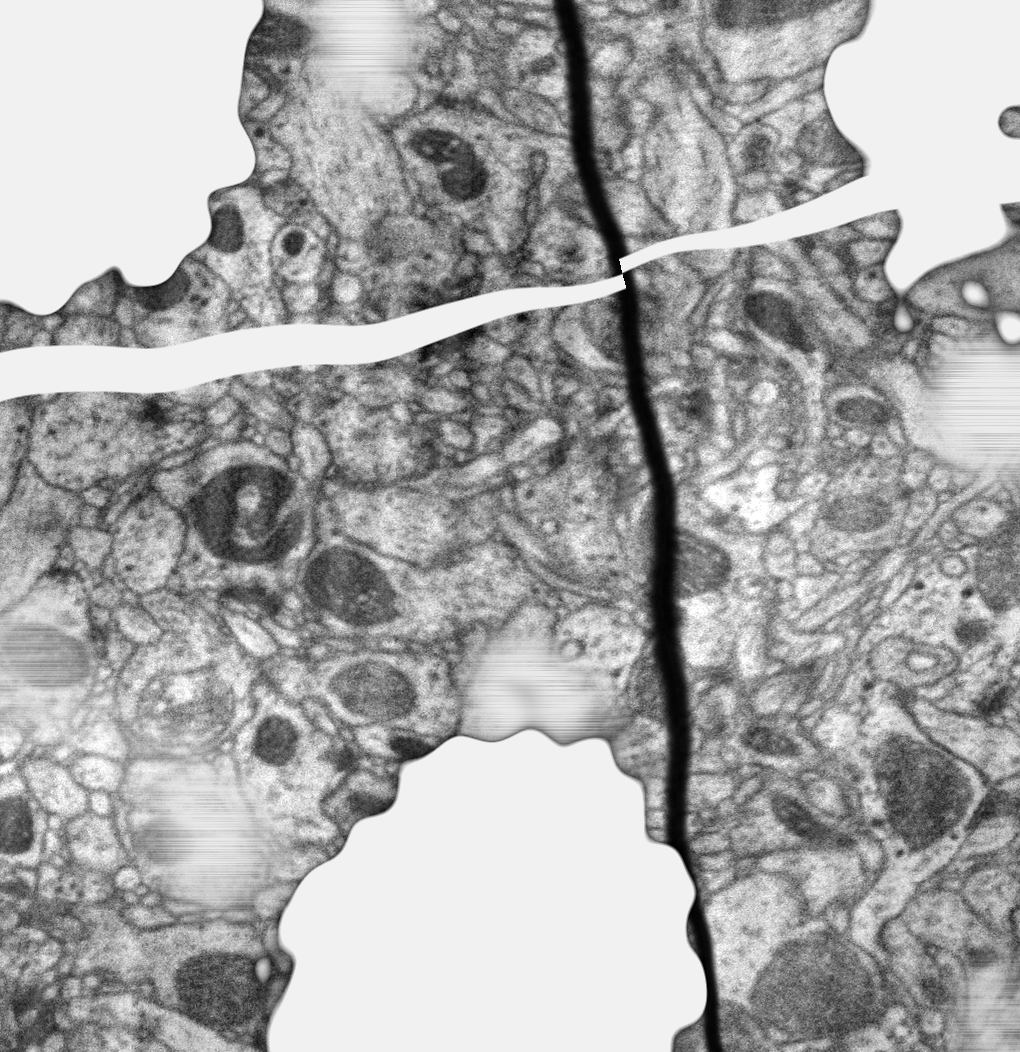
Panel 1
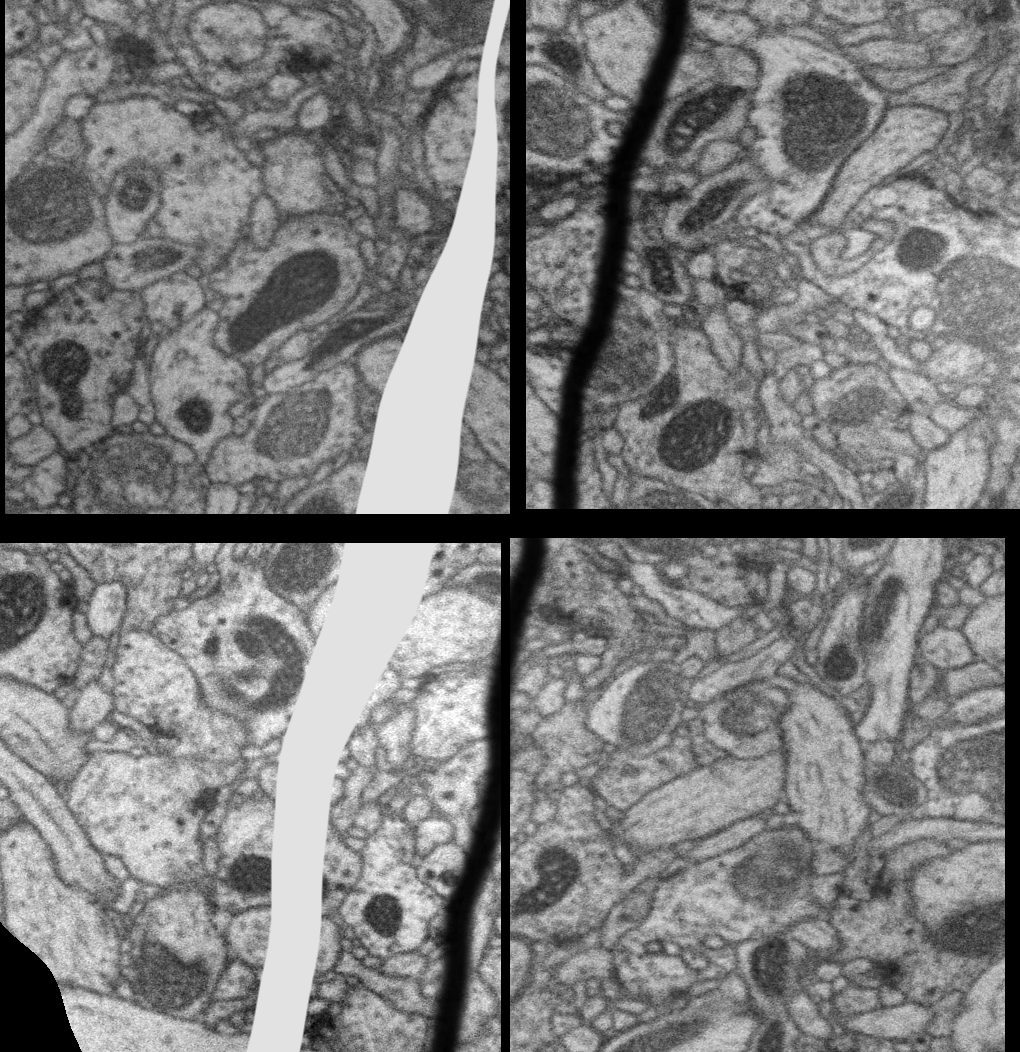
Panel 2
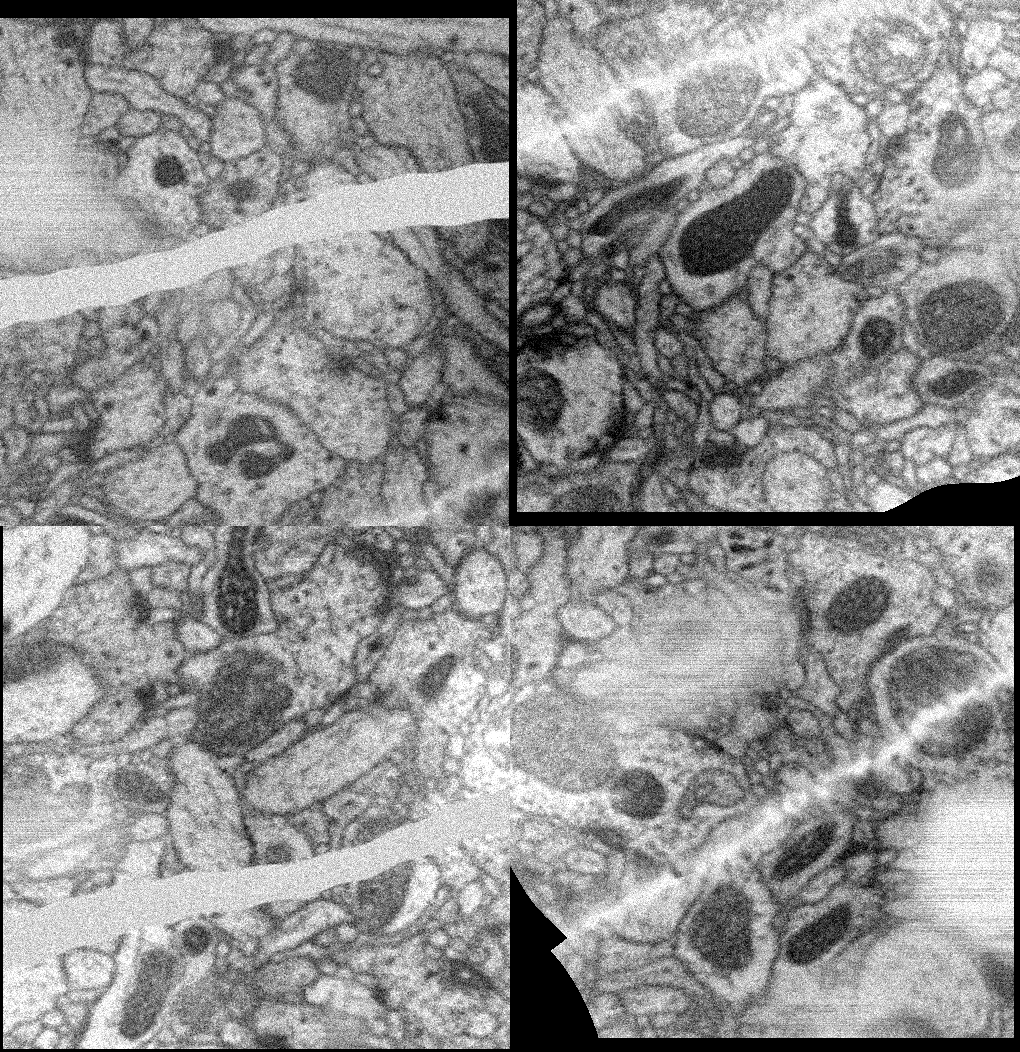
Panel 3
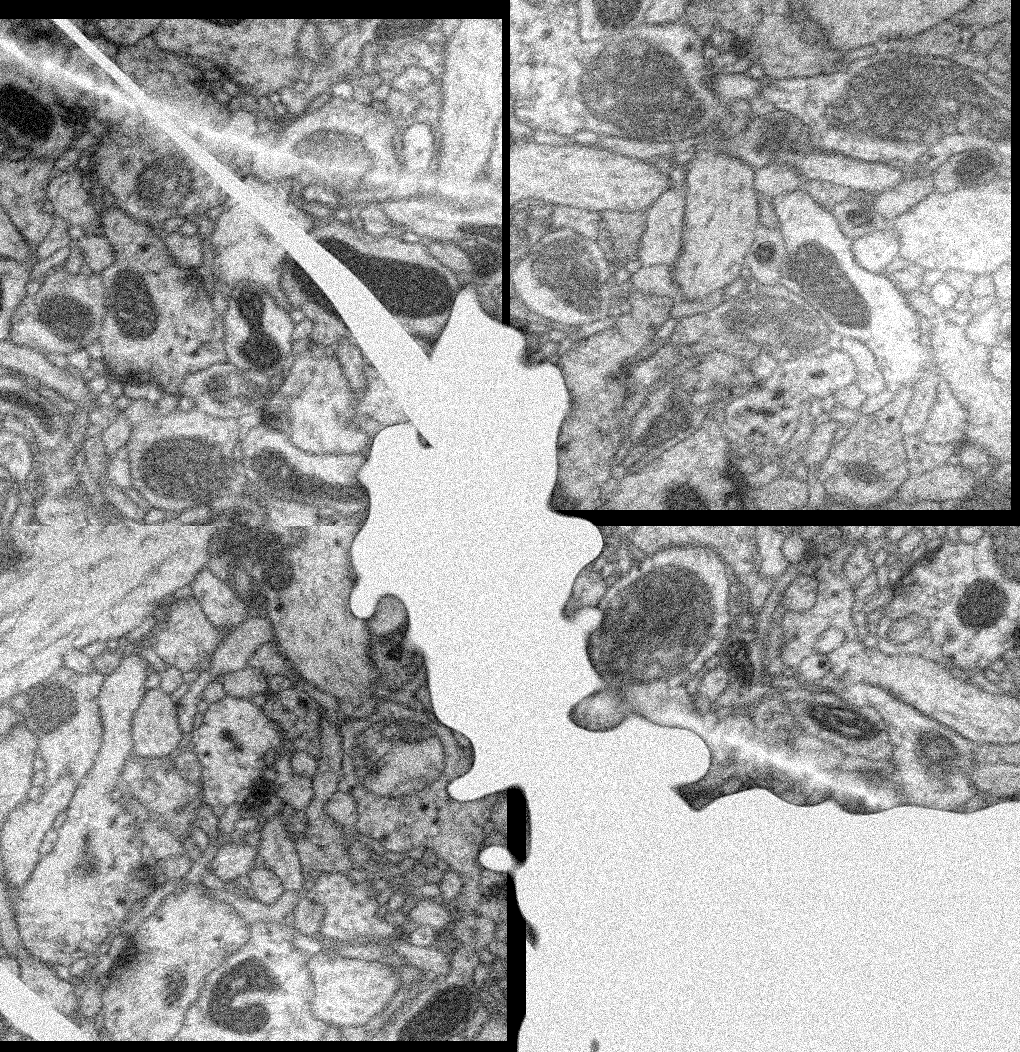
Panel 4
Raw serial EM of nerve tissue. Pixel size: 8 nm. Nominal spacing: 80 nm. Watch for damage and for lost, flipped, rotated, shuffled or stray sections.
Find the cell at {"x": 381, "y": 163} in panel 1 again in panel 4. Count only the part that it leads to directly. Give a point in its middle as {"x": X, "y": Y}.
{"x": 312, "y": 595}

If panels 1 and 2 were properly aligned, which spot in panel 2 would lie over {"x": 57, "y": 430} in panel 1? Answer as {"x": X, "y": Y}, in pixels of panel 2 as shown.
{"x": 108, "y": 821}

